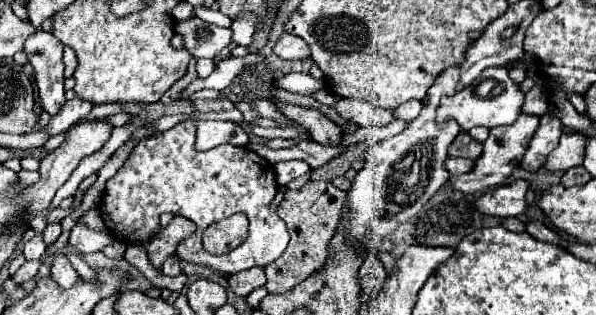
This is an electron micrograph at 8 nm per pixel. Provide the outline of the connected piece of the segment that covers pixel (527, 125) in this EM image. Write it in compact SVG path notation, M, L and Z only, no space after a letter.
M520 114L516 124L512 126L504 126L504 128L492 128L490 130L490 136L488 140L484 142L484 152L480 154L480 158L474 162L474 168L466 174L460 174L460 176L450 176L448 180L448 186L452 190L458 190L458 192L466 192L466 194L474 194L474 192L486 192L488 188L496 188L496 186L502 186L514 168L520 166L526 150L528 150L528 144L536 132L540 124L540 116L534 116L534 114Z

